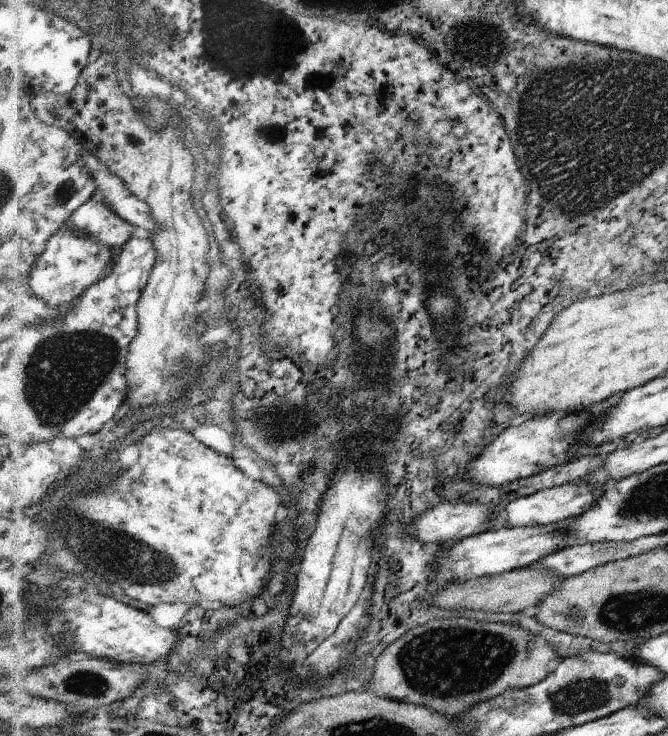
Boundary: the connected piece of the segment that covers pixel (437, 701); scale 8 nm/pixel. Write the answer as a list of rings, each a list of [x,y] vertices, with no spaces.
[[[442,618],[409,630],[390,643],[377,656],[373,677],[364,683],[363,689],[372,688],[380,697],[428,706],[451,718],[508,689],[542,682],[549,675],[547,664],[558,658],[544,636],[532,634],[520,624],[484,624],[468,618]]]

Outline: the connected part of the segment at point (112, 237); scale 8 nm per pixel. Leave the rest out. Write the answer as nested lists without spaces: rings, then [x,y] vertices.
[[[108,200],[87,202],[68,222],[72,228],[80,228],[84,236],[94,236],[100,244],[126,246],[132,238],[134,224],[124,220]]]

